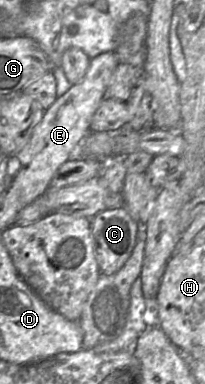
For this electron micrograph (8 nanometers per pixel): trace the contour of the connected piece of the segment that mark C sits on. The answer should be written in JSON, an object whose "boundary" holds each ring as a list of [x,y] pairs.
{"boundary":[[[125,207],[106,209],[91,218],[95,257],[101,273],[119,271],[136,245],[141,225]]]}

